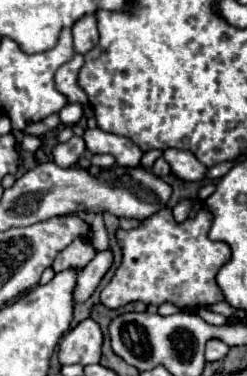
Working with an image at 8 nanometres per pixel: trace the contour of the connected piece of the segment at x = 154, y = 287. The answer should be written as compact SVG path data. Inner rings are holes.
M166 207L148 217L148 221L138 229L120 229L118 239L122 243L122 263L100 293L100 301L110 309L118 309L130 301L144 301L146 305L162 305L170 301L180 307L206 307L222 301L214 277L230 259L230 247L208 239L210 221L212 215L202 209L196 219L176 223L172 211Z

